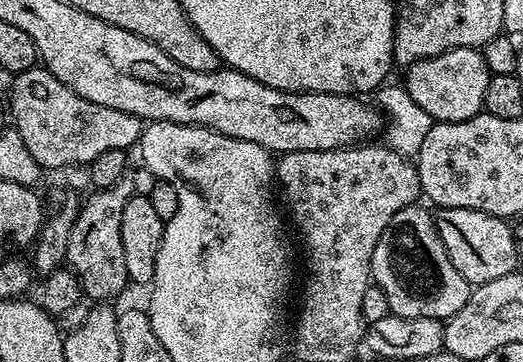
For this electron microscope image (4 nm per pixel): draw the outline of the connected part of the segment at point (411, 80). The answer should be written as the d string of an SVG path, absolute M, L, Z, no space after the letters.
M454 48L436 56L406 65L405 87L409 98L440 124L465 122L484 111L485 90L489 86L491 71L482 51L477 48Z

